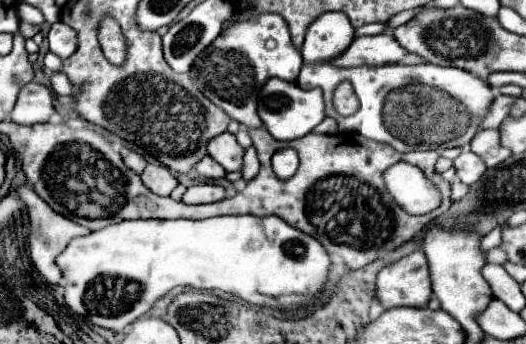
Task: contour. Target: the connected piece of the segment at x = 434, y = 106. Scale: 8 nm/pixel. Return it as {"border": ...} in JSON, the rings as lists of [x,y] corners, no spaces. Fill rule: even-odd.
{"border":[[[303,64],[297,84],[303,90],[311,88],[323,90],[325,114],[337,120],[341,132],[363,134],[365,138],[393,146],[397,152],[465,148],[471,142],[471,138],[479,132],[479,126],[485,114],[489,112],[489,106],[495,100],[495,92],[485,80],[459,68],[445,68],[435,64],[417,64],[417,66],[387,64],[379,68],[371,66],[339,68],[333,64],[325,66]],[[341,78],[349,78],[361,104],[359,110],[349,118],[337,114],[331,102],[333,90],[341,82]]]}

